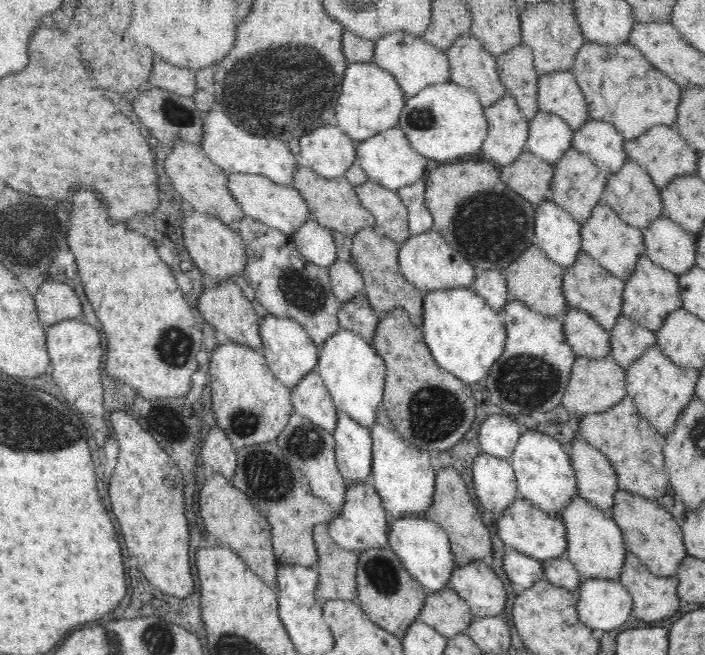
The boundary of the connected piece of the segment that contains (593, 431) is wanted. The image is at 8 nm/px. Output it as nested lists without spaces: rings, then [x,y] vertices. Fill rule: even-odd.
[[[630,397],[622,398],[612,407],[602,413],[583,415],[579,420],[578,435],[598,448],[610,460],[613,470],[617,472],[616,478],[620,491],[647,499],[664,496],[669,484],[663,455],[665,435],[640,416]]]

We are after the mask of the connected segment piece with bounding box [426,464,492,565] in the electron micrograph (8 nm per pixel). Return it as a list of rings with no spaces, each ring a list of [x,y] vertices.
[[[445,464],[436,471],[435,492],[432,504],[428,506],[426,517],[439,524],[450,539],[450,548],[455,556],[455,565],[468,564],[470,560],[480,558],[489,561],[492,557],[492,541],[484,520],[480,517],[480,507],[470,496],[465,480],[454,467]]]

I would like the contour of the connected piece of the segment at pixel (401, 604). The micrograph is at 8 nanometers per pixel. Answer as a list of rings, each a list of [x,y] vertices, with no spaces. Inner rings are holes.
[[[370,548],[359,552],[355,600],[368,618],[383,630],[399,638],[404,636],[409,625],[419,618],[427,593],[390,548]]]

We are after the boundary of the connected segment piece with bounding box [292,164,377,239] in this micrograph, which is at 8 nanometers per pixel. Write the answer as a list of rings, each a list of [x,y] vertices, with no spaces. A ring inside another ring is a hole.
[[[300,164],[292,174],[293,187],[304,197],[310,216],[323,227],[338,231],[340,234],[352,239],[360,228],[374,227],[375,218],[364,208],[358,200],[358,195],[352,183],[346,178],[327,179],[314,172],[309,167]]]

